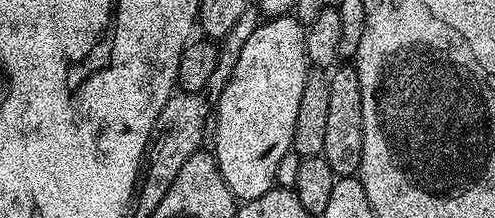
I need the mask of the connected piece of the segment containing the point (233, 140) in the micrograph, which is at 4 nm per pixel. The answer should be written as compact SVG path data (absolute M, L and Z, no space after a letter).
M293 16L262 21L248 37L239 62L218 98L215 107L217 135L212 149L227 188L241 202L250 202L274 189L279 160L292 151L295 116L299 116L299 99L303 96L303 84L311 69L305 47L305 32L306 27Z

